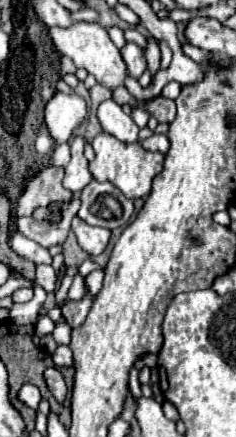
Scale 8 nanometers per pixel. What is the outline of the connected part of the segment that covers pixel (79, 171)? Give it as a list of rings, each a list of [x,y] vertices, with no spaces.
[[[76,135],[70,143],[72,147],[72,159],[66,167],[66,177],[64,177],[64,187],[70,191],[82,191],[92,181],[92,175],[88,171],[88,161],[84,157],[84,145],[86,139],[82,135]]]

